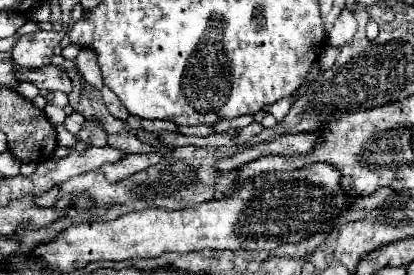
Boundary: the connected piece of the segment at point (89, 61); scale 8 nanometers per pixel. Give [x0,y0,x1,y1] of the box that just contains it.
[76,50,104,90]

